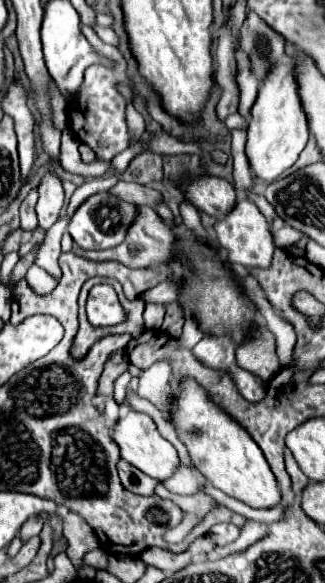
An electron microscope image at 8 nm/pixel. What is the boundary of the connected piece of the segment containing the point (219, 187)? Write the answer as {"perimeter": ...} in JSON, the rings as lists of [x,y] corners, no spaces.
{"perimeter":[[[207,176],[185,188],[185,198],[209,216],[223,218],[237,204],[237,192],[231,182],[219,176]]]}

